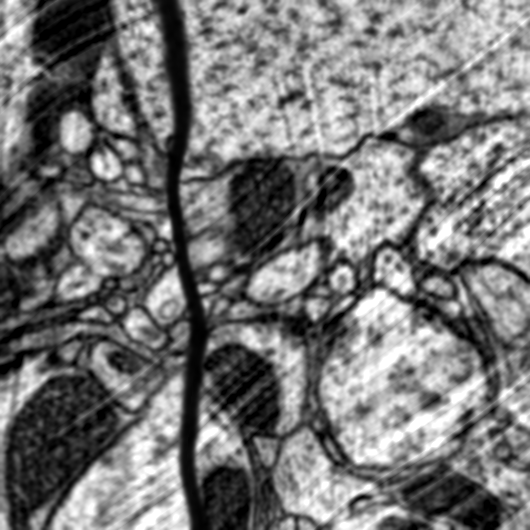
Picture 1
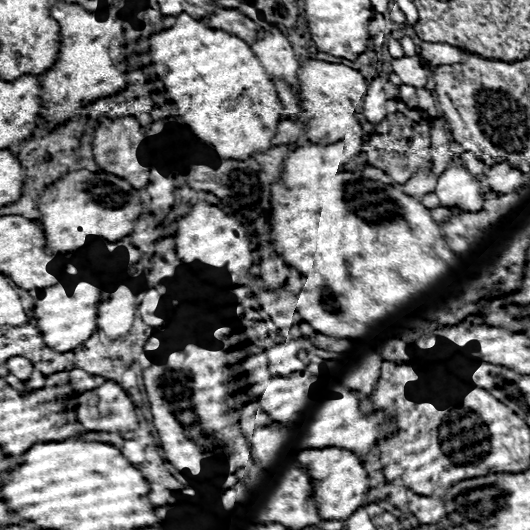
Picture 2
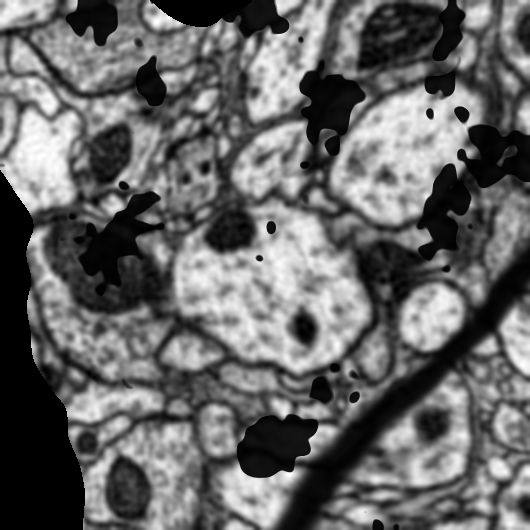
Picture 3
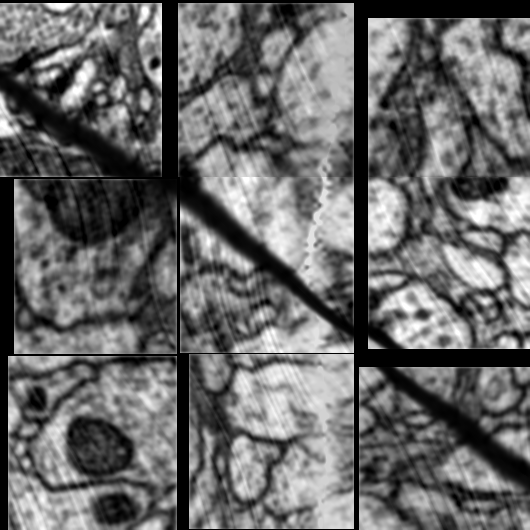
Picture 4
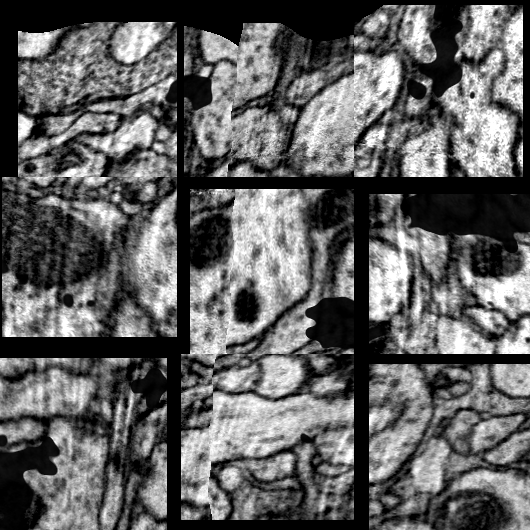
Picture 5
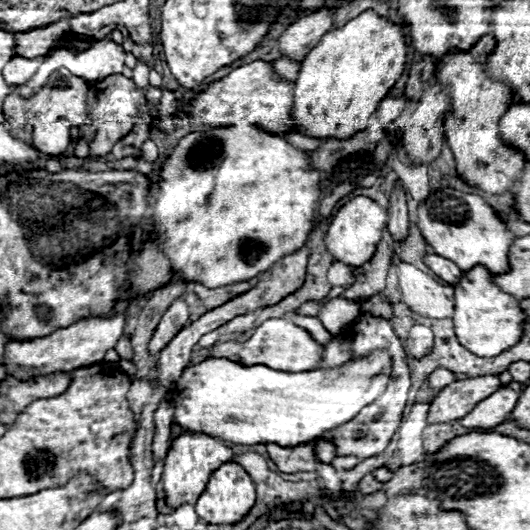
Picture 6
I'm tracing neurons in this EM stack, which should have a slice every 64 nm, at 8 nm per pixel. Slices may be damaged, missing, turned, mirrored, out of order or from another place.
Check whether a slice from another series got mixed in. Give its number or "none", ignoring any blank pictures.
1

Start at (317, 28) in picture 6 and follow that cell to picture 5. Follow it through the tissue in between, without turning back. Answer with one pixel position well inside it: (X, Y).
(300, 92)

